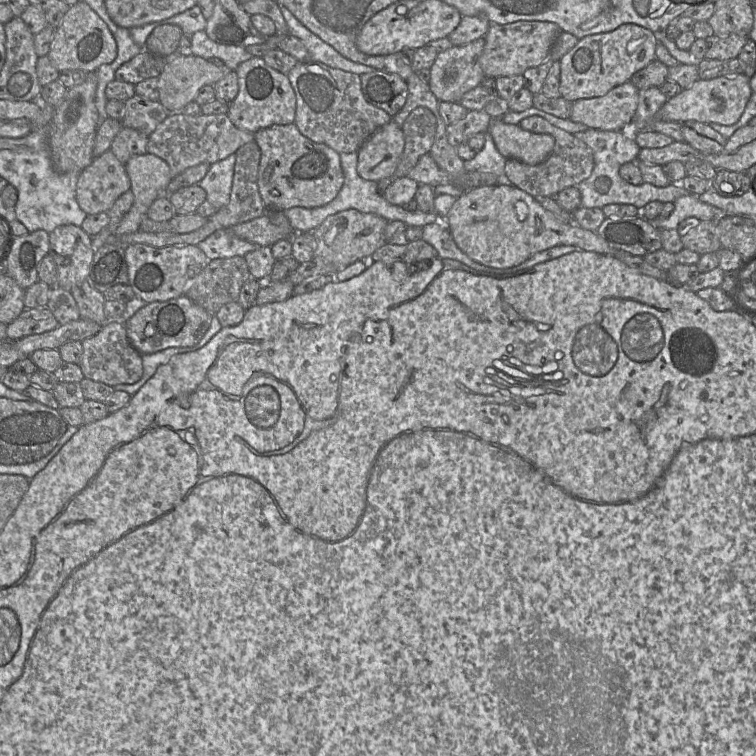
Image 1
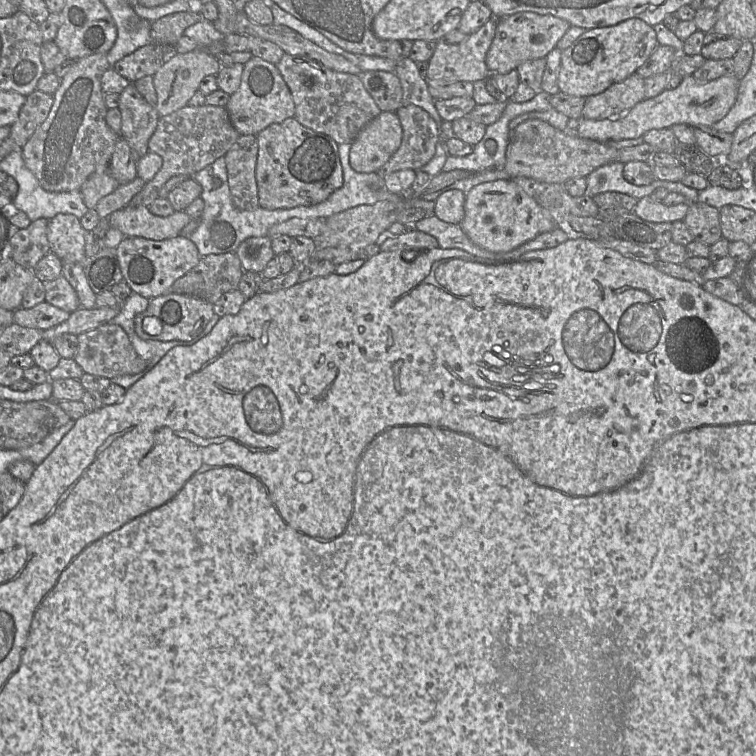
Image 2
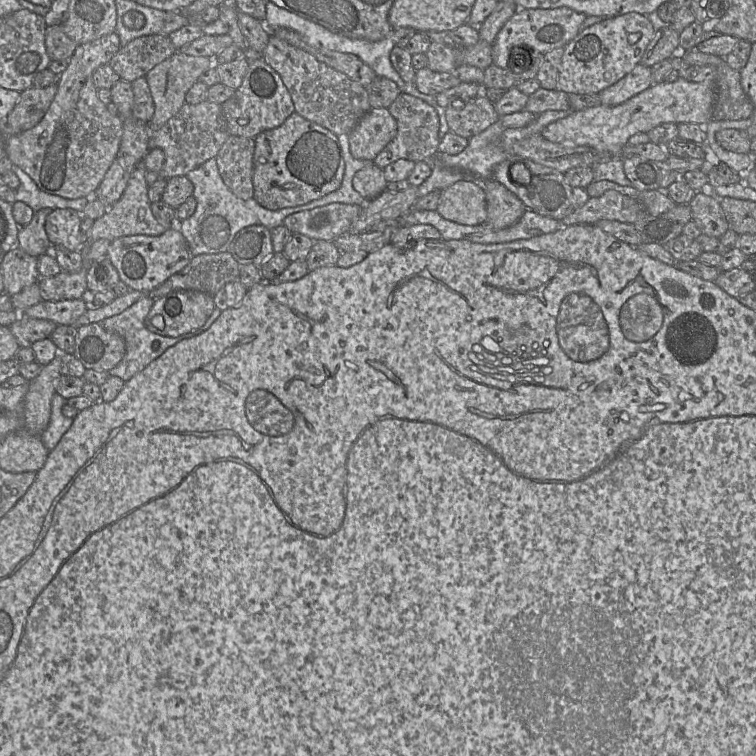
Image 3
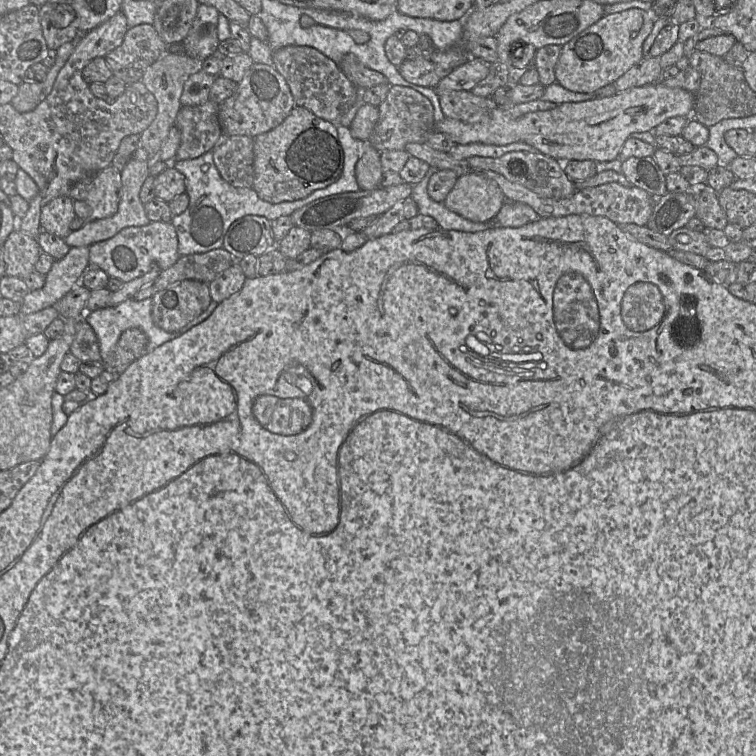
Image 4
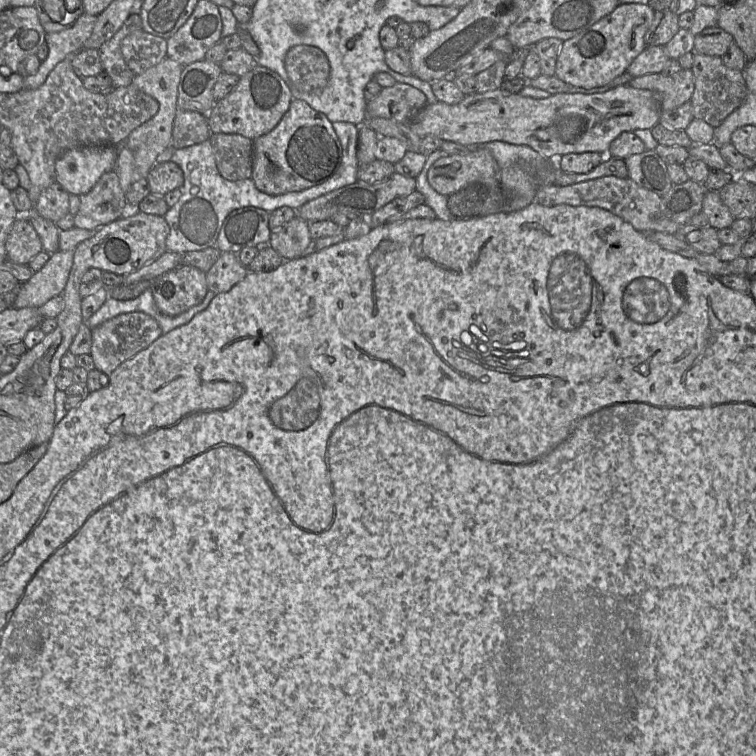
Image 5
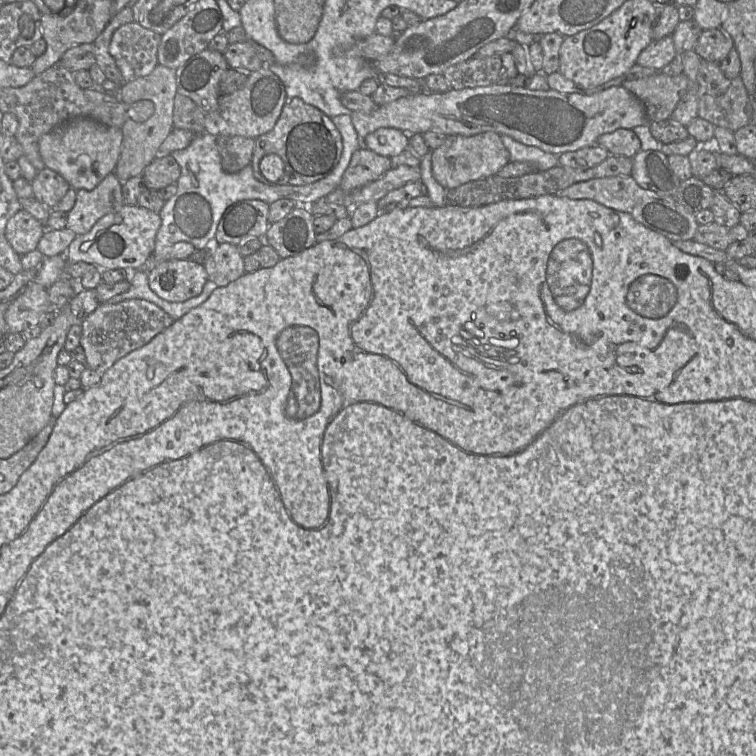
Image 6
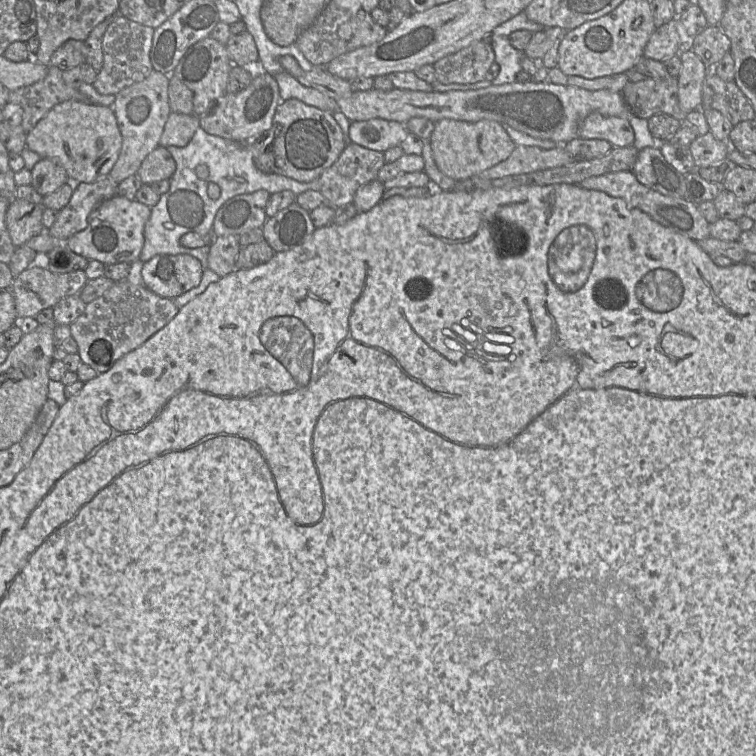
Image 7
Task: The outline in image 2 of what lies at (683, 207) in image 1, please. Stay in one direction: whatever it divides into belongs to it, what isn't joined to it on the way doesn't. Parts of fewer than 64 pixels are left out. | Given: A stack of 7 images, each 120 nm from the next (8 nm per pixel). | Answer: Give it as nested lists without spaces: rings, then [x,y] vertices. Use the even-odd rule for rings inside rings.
[[[646,196],[637,201],[633,212],[641,219],[649,222],[673,223],[685,218],[689,206],[689,203],[666,206],[662,202],[652,200],[650,196]]]

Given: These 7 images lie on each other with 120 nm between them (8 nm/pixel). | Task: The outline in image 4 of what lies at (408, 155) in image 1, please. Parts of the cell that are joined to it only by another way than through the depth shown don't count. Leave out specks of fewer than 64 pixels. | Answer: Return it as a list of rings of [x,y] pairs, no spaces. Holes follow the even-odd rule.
[[[391,85],[386,99],[377,106],[379,118],[368,141],[379,152],[405,150],[409,143],[426,143],[435,128],[431,101],[412,88]]]

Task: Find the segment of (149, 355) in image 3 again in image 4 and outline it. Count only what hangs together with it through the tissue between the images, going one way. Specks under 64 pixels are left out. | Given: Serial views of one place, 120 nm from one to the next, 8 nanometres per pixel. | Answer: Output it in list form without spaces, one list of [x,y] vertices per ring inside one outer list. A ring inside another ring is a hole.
[[[147,298],[140,301],[127,300],[114,307],[104,307],[97,309],[93,312],[86,312],[84,314],[84,319],[91,325],[97,335],[101,353],[101,361],[103,364],[105,364],[107,356],[111,355],[112,352],[115,350],[118,340],[125,330],[131,328],[139,328],[147,335],[148,344],[147,348],[145,349],[146,354],[153,351],[155,348],[161,346],[162,344],[181,336],[182,334],[190,330],[192,327],[206,320],[213,313],[218,304],[219,303],[212,300],[210,305],[204,312],[202,312],[198,317],[193,319],[186,326],[175,332],[164,331],[154,324],[151,316],[152,298]]]

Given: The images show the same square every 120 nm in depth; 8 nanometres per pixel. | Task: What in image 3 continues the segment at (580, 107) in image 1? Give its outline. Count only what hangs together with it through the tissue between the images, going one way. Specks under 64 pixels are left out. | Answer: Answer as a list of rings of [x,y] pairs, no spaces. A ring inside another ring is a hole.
[[[641,63],[615,84],[599,93],[601,104],[616,106],[646,90],[652,85],[651,67]]]

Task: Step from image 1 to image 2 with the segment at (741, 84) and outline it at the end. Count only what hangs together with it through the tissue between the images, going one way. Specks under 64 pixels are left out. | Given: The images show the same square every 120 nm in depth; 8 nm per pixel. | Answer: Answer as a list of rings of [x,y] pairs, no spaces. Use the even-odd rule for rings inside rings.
[[[689,75],[682,78],[676,88],[667,88],[653,98],[645,98],[621,116],[602,120],[569,118],[563,132],[571,136],[606,142],[642,138],[652,129],[671,128],[677,124],[691,127],[712,126],[722,120],[735,104],[739,84],[740,80],[735,75],[722,76],[709,82],[700,82],[693,75]]]

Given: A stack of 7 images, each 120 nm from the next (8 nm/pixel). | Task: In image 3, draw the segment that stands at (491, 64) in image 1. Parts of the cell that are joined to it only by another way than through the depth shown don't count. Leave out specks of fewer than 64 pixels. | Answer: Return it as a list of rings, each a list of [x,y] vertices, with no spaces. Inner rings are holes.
[[[569,7],[554,9],[518,9],[499,31],[493,45],[493,64],[500,68],[509,69],[511,57],[512,67],[517,70],[517,58],[532,56],[530,50],[542,54],[555,48],[564,47],[579,33],[586,15]]]

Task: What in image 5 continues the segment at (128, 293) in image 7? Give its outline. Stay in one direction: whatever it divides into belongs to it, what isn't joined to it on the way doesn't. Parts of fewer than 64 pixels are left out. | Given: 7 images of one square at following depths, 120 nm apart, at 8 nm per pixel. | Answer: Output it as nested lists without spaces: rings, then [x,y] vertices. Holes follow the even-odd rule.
[[[129,312],[107,320],[92,330],[92,356],[95,368],[110,375],[123,362],[147,348],[162,335],[157,321],[144,312]]]

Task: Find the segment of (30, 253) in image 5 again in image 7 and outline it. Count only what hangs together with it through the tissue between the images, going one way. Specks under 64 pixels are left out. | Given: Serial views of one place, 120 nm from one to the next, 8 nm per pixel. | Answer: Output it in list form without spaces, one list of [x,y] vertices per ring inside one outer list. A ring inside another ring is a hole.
[[[16,198],[10,201],[5,214],[5,223],[15,247],[25,246],[26,242],[44,231],[42,204]]]

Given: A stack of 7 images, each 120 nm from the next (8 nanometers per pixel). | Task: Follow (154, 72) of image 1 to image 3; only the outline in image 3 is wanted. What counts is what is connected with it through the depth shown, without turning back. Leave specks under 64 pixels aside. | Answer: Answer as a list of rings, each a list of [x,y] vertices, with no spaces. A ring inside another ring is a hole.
[[[146,35],[121,46],[109,65],[120,79],[131,83],[145,77],[152,68],[176,52],[176,47],[167,35]]]

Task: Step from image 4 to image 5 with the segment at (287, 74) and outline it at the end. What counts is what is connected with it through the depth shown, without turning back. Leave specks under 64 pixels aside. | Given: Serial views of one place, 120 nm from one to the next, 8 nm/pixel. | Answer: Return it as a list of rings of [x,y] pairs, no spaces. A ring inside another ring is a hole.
[[[312,45],[292,47],[285,56],[285,69],[293,87],[305,93],[319,94],[330,77],[326,54]]]

